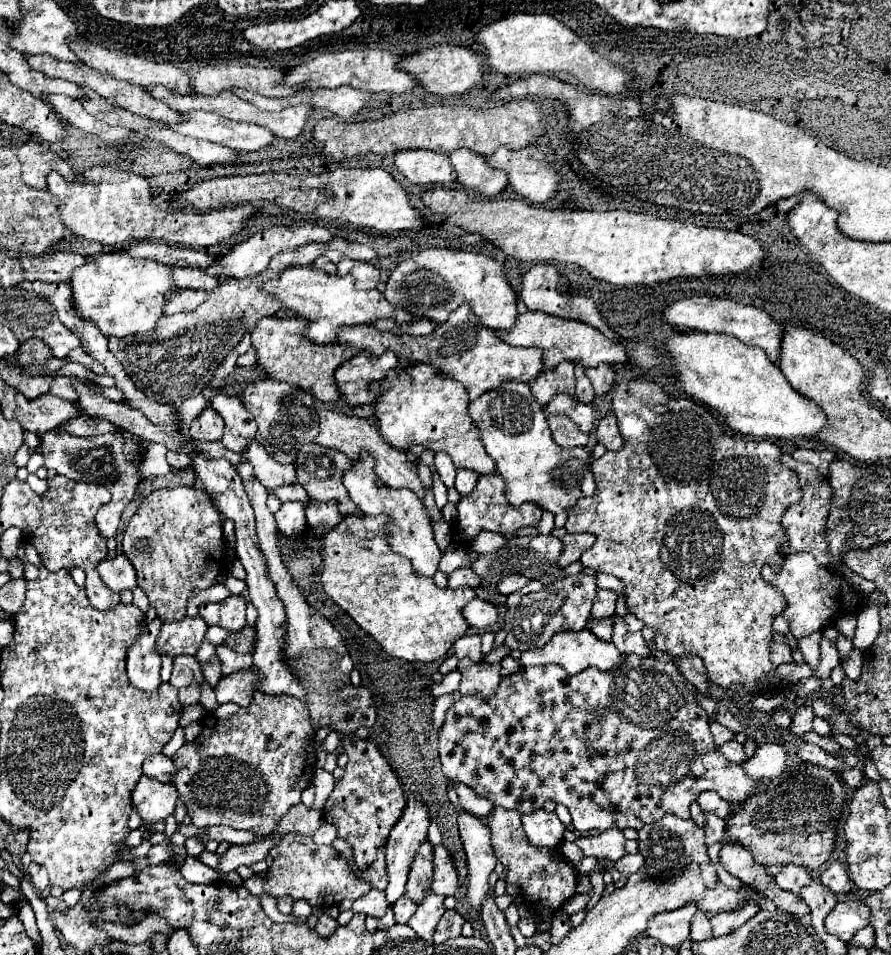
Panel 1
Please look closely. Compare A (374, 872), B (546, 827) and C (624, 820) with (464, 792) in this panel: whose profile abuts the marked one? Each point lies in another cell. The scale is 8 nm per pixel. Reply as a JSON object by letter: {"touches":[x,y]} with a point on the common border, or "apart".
{"A":"apart","B":"apart","C":{"touches":[474,791]}}

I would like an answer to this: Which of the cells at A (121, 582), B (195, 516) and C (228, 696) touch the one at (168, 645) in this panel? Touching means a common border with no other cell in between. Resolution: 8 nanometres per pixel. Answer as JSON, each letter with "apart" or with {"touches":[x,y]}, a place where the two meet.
{"A":"apart","B":{"touches":[174,620]},"C":"apart"}

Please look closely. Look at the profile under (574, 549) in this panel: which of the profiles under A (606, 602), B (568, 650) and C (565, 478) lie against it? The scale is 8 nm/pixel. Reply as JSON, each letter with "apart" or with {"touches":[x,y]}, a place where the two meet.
{"A":"apart","B":"apart","C":"apart"}

